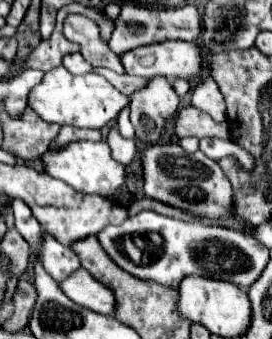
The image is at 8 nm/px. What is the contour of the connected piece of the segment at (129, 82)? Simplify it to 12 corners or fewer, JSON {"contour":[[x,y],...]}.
{"contour":[[109,68],[93,72],[105,76],[119,92],[131,96],[149,80],[141,76],[115,74]]}

